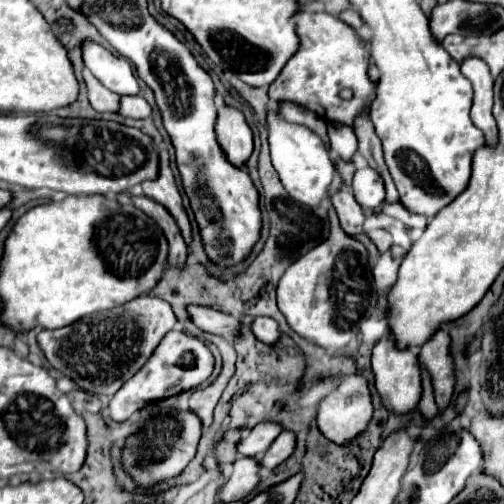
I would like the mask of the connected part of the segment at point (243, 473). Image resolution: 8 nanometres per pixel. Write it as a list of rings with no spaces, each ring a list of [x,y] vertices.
[[[238,458],[234,462],[232,476],[228,478],[228,482],[218,492],[220,502],[244,500],[260,482],[258,470],[260,470],[260,466],[258,466],[256,458]]]

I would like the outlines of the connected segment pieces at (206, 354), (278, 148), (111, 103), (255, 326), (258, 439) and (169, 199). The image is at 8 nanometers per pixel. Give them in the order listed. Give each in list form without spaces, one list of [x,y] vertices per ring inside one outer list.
[[[172,330],[156,346],[156,352],[152,352],[152,356],[148,358],[148,364],[144,364],[144,368],[140,368],[140,372],[136,372],[114,394],[114,398],[108,404],[108,418],[114,422],[124,422],[150,402],[170,398],[182,390],[190,390],[202,384],[210,376],[212,368],[214,368],[214,356],[204,342],[196,342],[194,336],[186,336],[180,330]]]
[[[270,110],[268,112],[268,142],[270,142],[272,166],[278,172],[286,192],[304,206],[320,206],[334,176],[334,164],[322,140],[314,132],[308,132],[308,128],[290,124],[282,120],[278,114],[274,114],[274,110]]]
[[[84,70],[84,80],[88,86],[88,98],[94,110],[98,112],[118,112],[120,110],[120,96],[104,88],[100,80],[96,80],[88,70]]]
[[[266,316],[254,318],[252,324],[250,324],[250,330],[252,330],[252,334],[254,334],[258,340],[262,340],[262,342],[266,342],[266,344],[274,344],[274,342],[278,340],[278,336],[280,336],[278,324],[276,324],[272,318],[266,318]]]
[[[262,422],[250,432],[244,434],[244,438],[238,442],[238,456],[262,456],[272,440],[282,432],[284,428],[274,422]]]
[[[162,150],[160,152],[160,176],[158,180],[154,182],[144,182],[142,184],[144,188],[144,194],[152,200],[156,200],[158,204],[162,204],[170,214],[172,218],[176,220],[180,232],[182,232],[182,238],[186,244],[192,242],[192,226],[190,226],[190,218],[186,214],[186,208],[182,204],[182,196],[178,192],[178,186],[176,186],[176,178],[174,178],[174,172],[170,168],[170,162],[168,162],[168,152]]]

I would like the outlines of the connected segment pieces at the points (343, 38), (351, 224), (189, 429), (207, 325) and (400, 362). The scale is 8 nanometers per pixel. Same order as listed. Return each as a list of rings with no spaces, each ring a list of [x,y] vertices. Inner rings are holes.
[[[298,12],[294,16],[296,34],[300,38],[300,50],[284,66],[280,76],[270,84],[268,96],[272,102],[294,102],[330,124],[346,124],[354,128],[356,116],[372,104],[378,92],[378,84],[370,80],[368,68],[372,66],[372,56],[366,40],[346,22],[330,14]],[[350,88],[354,96],[350,100],[340,100],[338,92]]]
[[[340,190],[332,196],[332,204],[336,208],[336,214],[340,218],[340,226],[348,236],[358,236],[362,234],[362,224],[364,224],[364,214],[360,204],[354,200],[354,196],[346,190]]]
[[[190,408],[176,414],[162,414],[162,412],[152,414],[142,422],[136,436],[132,434],[126,440],[120,454],[122,468],[124,472],[130,474],[134,484],[142,488],[150,488],[158,482],[166,482],[178,476],[194,458],[200,436],[202,436],[202,420]]]
[[[190,304],[190,306],[186,306],[186,310],[190,314],[190,320],[202,332],[220,334],[224,338],[238,334],[240,322],[236,318],[224,314],[224,312],[216,312],[214,308],[206,308],[206,306],[198,306],[198,304]]]
[[[386,332],[372,352],[372,372],[374,372],[374,384],[382,398],[382,404],[388,412],[394,412],[398,416],[410,416],[418,410],[420,398],[422,398],[422,372],[418,366],[416,356],[410,350],[398,350],[394,346],[394,340],[390,332]]]

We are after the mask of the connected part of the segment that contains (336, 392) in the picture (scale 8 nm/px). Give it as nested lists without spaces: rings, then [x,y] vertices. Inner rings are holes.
[[[348,374],[348,376],[334,376],[332,380],[338,382],[338,386],[320,400],[318,404],[318,418],[316,424],[320,428],[320,432],[330,438],[336,444],[344,444],[352,438],[356,438],[370,422],[372,418],[372,402],[370,402],[370,390],[368,384],[362,376],[356,374]]]

